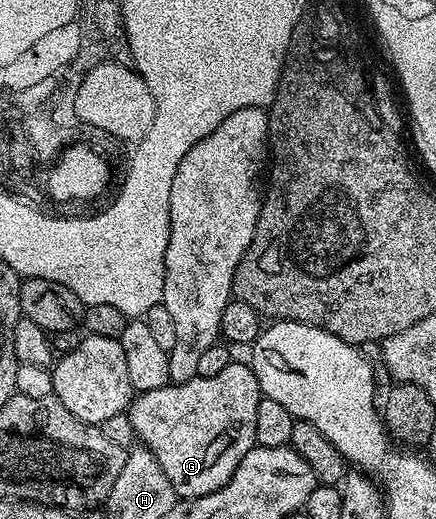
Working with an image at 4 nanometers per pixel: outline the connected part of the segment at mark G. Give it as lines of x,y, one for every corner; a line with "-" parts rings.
233,360
216,376
196,377
186,382
174,382
163,388
140,391
132,399
127,413
140,445
146,446
155,460
159,460
159,468
163,468
167,480
171,480
171,488
175,488
178,499
188,500
207,496
227,484
239,460
247,456
247,452
257,441
255,408
259,408
262,397
252,365
245,363
244,366

